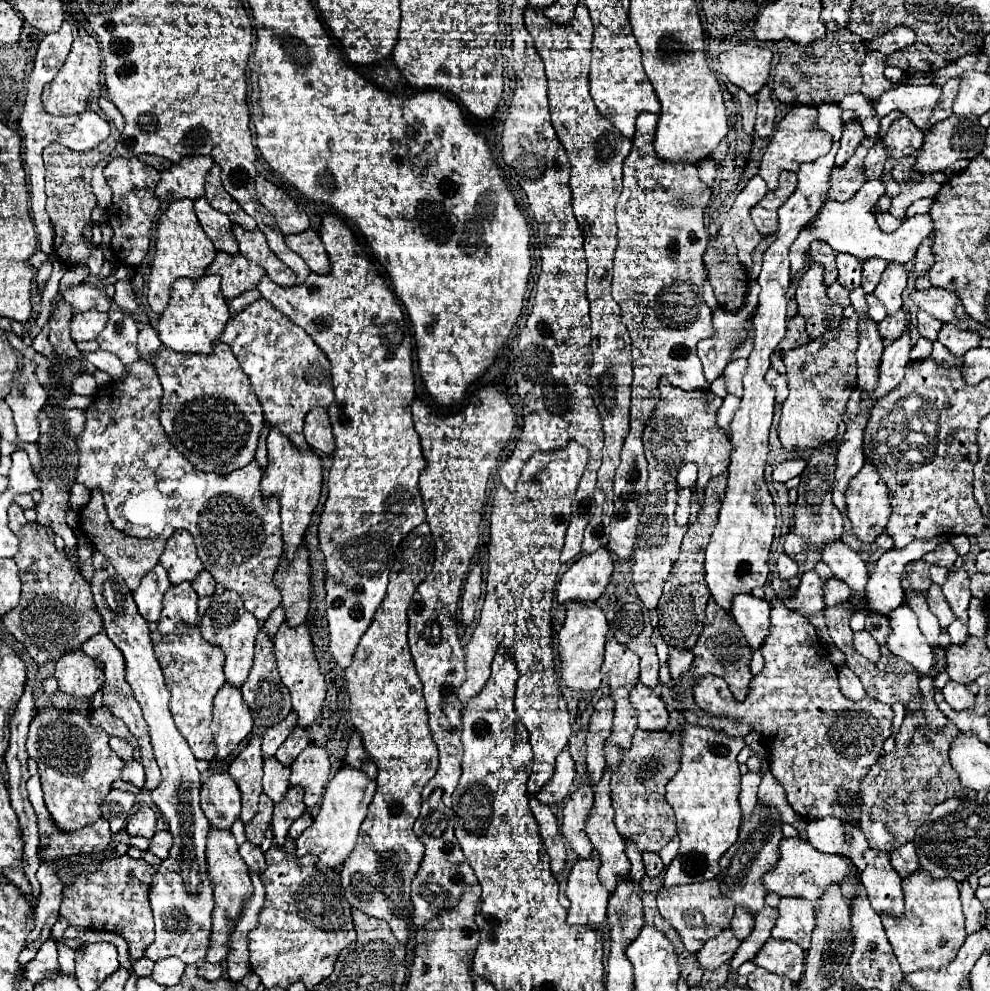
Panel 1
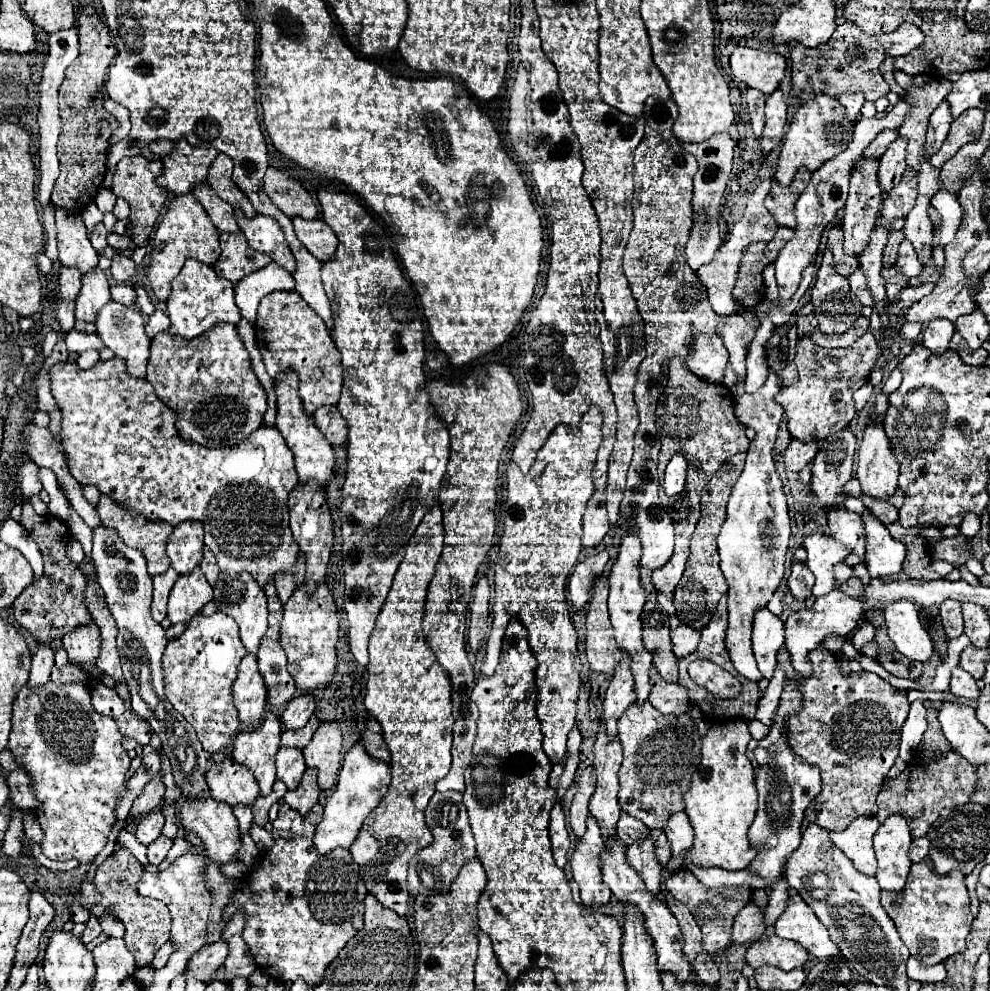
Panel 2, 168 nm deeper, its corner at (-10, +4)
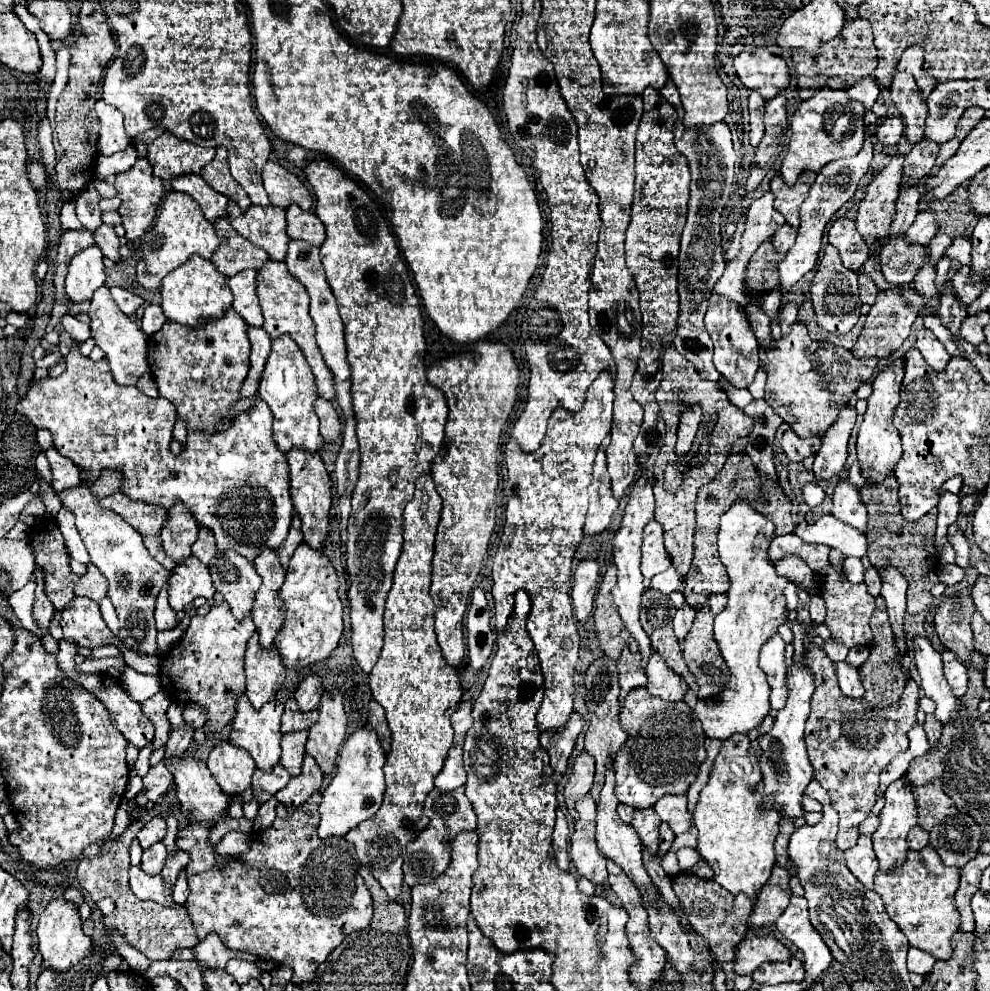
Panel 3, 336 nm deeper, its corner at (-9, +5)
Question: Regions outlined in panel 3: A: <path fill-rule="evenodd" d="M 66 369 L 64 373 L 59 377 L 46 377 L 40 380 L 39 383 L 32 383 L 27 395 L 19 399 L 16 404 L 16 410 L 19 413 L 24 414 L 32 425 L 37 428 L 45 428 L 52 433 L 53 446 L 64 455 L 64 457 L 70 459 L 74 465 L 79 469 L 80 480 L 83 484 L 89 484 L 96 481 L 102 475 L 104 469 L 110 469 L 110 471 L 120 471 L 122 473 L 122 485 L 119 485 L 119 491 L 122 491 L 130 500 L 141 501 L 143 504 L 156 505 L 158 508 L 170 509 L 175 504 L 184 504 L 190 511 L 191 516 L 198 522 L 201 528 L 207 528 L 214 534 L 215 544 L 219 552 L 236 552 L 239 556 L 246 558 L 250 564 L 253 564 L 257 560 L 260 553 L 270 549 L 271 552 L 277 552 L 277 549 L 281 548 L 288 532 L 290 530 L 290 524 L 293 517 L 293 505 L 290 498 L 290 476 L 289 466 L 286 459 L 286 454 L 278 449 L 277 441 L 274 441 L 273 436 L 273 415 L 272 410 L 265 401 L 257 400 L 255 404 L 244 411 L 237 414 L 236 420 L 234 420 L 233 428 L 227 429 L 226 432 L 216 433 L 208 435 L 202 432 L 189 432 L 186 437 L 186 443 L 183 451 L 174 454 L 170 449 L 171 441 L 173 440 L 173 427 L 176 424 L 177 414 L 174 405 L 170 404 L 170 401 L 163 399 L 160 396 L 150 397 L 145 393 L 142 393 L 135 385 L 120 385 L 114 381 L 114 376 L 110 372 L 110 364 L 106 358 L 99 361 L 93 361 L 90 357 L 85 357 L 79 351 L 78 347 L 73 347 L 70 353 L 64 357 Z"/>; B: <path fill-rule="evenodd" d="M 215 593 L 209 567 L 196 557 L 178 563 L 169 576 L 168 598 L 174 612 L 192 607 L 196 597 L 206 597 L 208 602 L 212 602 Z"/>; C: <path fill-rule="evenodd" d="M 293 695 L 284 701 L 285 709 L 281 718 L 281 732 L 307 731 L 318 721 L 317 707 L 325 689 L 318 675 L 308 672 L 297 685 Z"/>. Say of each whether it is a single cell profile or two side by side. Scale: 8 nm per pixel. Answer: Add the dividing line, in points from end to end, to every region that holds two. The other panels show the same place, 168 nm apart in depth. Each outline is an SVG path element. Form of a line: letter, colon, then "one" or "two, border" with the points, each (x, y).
A: one
B: one
C: two, border (292, 696), (297, 707), (302, 712), (316, 709)

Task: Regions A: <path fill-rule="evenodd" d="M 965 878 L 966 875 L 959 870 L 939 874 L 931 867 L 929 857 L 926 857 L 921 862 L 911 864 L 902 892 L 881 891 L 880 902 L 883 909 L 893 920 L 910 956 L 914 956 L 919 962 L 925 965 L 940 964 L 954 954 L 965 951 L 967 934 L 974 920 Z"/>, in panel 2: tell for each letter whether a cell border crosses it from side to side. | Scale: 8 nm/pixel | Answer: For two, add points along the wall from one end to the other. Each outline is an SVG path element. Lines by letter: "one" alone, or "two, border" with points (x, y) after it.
A: one

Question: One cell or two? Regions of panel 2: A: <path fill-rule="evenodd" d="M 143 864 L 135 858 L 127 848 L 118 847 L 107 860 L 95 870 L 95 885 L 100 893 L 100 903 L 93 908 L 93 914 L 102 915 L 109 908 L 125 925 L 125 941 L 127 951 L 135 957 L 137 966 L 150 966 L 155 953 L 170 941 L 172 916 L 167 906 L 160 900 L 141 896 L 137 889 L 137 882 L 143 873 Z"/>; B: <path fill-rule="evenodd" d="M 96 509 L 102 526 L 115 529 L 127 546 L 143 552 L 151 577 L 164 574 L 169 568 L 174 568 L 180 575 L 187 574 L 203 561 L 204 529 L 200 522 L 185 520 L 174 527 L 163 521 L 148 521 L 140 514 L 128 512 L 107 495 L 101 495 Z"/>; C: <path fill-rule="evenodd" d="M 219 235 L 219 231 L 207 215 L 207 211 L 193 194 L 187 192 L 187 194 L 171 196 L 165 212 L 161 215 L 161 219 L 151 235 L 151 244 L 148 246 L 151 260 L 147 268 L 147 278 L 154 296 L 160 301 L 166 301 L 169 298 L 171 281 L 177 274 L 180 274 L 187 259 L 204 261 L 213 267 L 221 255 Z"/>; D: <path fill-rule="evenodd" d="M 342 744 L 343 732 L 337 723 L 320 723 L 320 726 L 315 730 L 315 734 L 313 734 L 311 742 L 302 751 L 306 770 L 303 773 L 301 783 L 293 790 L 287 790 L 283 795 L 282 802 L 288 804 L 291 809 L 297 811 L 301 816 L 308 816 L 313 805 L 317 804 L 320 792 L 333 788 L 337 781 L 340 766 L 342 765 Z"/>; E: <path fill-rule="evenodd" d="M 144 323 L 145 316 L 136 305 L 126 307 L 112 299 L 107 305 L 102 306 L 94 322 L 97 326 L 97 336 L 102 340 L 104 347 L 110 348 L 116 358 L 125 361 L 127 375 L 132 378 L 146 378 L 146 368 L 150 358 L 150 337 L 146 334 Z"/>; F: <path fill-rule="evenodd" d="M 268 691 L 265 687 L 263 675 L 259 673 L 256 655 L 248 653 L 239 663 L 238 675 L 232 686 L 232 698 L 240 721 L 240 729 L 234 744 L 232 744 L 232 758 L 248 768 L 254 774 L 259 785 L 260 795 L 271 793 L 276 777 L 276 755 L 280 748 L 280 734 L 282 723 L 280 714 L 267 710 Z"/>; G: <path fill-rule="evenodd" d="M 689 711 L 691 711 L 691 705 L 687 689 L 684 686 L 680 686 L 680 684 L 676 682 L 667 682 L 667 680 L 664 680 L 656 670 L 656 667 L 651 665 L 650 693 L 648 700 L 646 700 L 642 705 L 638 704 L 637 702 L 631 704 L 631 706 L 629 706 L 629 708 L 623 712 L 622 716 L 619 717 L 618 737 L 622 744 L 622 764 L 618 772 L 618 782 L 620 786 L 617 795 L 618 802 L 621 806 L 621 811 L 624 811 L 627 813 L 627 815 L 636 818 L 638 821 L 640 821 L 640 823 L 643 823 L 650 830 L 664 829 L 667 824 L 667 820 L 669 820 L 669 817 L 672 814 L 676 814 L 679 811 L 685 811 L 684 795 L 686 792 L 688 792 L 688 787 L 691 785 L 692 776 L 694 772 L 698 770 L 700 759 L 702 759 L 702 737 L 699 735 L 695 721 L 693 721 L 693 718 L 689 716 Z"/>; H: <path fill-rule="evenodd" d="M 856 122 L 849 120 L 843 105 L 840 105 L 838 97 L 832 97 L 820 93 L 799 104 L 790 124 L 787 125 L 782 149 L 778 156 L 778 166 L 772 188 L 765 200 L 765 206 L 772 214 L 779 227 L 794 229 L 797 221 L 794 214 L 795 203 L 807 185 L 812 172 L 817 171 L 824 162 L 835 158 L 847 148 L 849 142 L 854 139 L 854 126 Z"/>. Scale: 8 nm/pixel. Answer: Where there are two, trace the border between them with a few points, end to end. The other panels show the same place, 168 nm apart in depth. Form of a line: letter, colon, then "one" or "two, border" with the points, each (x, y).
A: one
B: two, border (174, 527), (166, 540), (165, 547), (170, 567)
C: one
D: two, border (306, 768), (311, 767), (315, 770), (317, 785), (322, 790)
E: one
F: two, border (267, 710), (256, 727), (241, 728)
G: two, border (648, 699), (653, 706), (663, 713), (677, 714), (688, 712)
H: two, border (811, 172), (806, 167), (801, 166), (786, 185), (773, 179)

